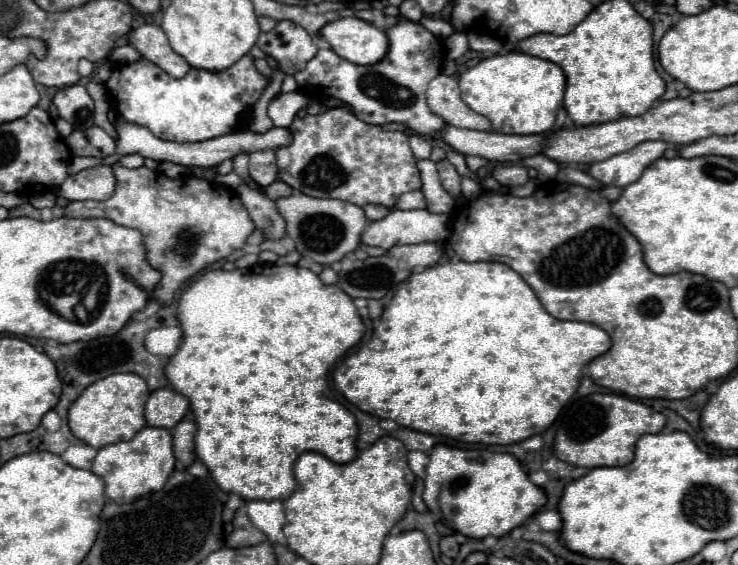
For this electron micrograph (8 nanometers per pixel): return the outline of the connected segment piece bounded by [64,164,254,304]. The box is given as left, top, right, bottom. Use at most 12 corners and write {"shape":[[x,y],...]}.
{"shape":[[114,164],[116,192],[70,202],[144,234],[162,304],[254,232],[238,194]]}

